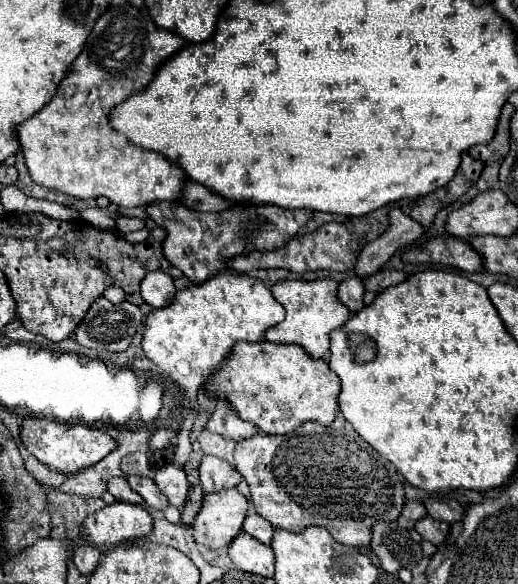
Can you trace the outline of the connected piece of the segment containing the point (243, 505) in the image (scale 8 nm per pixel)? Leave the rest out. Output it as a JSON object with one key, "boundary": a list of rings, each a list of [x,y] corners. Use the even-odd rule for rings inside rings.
{"boundary":[[[239,488],[207,494],[193,522],[195,542],[209,548],[225,548],[241,532],[247,516],[247,498]]]}

